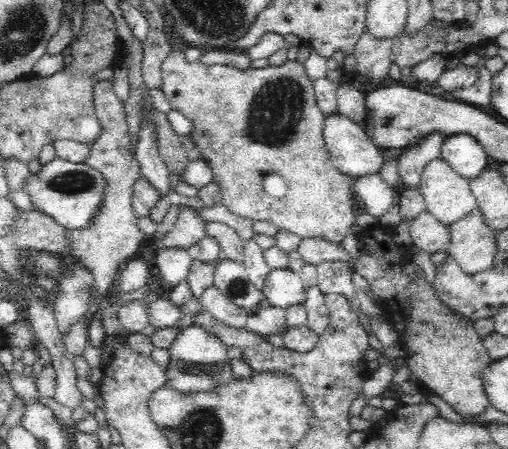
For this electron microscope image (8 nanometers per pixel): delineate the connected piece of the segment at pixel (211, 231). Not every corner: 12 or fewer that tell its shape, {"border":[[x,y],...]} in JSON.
{"border":[[205,222],[207,238],[220,258],[241,264],[243,240],[229,226]]}

